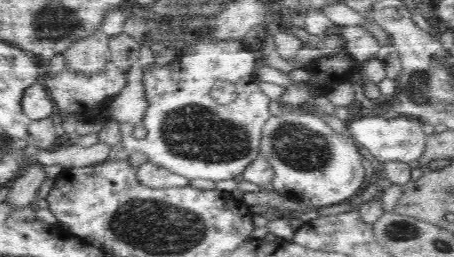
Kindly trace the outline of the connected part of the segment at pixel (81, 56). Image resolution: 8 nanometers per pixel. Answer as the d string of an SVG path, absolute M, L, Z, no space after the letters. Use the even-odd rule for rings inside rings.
M101 30L74 42L63 52L66 66L80 74L96 74L111 60L109 36Z

